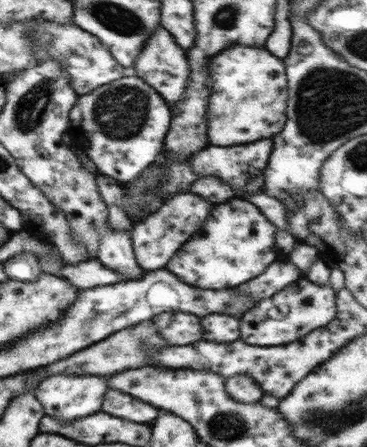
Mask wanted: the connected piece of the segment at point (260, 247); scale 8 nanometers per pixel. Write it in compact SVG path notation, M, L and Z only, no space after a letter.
M234 196L225 203L216 204L204 226L192 234L188 242L184 242L165 269L172 271L182 282L206 290L238 286L250 278L256 278L277 261L281 252L275 242L276 230L278 228L255 204Z

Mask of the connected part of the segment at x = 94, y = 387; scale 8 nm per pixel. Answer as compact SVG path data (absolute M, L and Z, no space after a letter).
M84 374L84 376L50 376L40 382L40 386L34 390L34 396L44 406L44 412L48 416L58 418L60 422L72 422L78 418L86 418L102 408L102 398L110 389L107 385L107 377L100 375Z

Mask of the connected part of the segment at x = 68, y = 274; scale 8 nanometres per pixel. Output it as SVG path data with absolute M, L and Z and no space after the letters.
M96 258L91 261L80 262L76 266L65 264L64 268L61 269L61 278L70 282L70 285L78 292L128 280L119 272L104 267Z

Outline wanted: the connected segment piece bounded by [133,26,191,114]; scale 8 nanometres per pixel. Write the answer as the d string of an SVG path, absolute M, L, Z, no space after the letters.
M162 26L145 40L142 50L134 61L135 75L146 81L168 103L173 114L175 104L182 98L191 77L186 50L176 44L175 38Z

